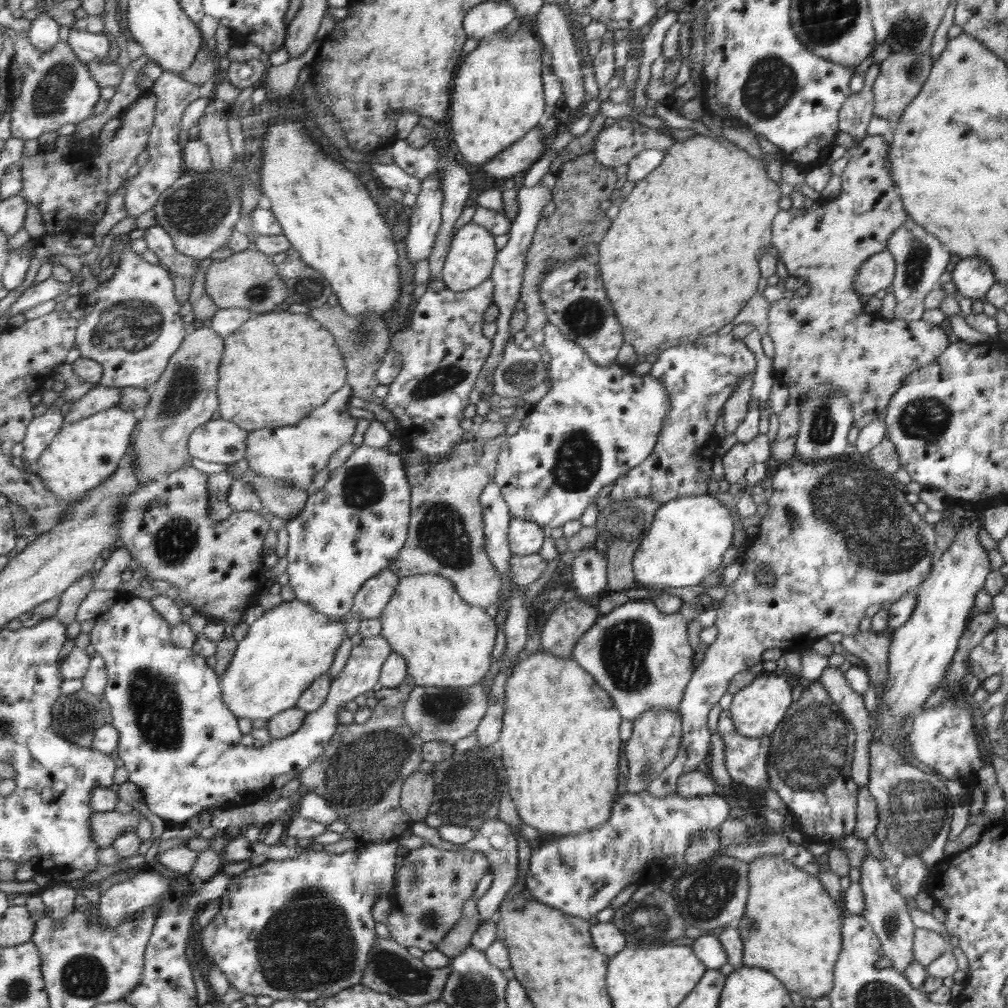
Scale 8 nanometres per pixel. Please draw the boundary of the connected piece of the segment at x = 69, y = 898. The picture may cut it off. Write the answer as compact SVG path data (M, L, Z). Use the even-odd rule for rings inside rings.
M51 883L43 892L42 899L48 906L48 917L62 921L74 913L76 898L78 898L78 884L65 883L62 885Z

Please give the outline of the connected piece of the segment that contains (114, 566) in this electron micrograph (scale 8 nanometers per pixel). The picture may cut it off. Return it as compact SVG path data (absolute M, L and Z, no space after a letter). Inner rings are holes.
M126 547L114 548L107 555L106 564L95 577L95 588L118 592L123 583L123 574L128 569L134 568L136 563L131 550Z

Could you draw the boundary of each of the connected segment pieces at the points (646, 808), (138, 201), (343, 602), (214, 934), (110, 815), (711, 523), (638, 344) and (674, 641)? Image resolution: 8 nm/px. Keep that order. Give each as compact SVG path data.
M647 790L642 793L623 792L614 805L613 816L604 825L574 836L560 837L532 852L525 887L533 899L573 917L594 918L625 888L632 884L657 883L675 868L688 870L684 852L696 832L720 826L730 816L730 804L722 794L686 798L677 793L657 797Z
M166 71L156 83L152 92L158 95L157 122L153 134L149 140L150 160L141 168L140 172L127 182L126 206L129 216L142 216L144 212L155 208L161 200L164 192L185 173L184 152L180 146L180 134L182 134L182 118L186 108L200 100L210 98L202 96L204 85L194 84L186 80L182 75Z
M362 444L354 450L354 453L350 458L348 458L347 462L344 462L342 466L336 468L330 473L328 481L320 491L307 498L304 508L296 514L294 518L290 519L285 526L289 536L287 549L288 565L285 570L290 577L288 585L293 588L296 594L296 599L308 603L310 606L314 607L314 610L325 614L333 621L344 620L344 616L346 616L346 614L348 614L348 612L353 608L354 597L356 597L357 593L360 592L362 585L364 585L369 578L372 578L383 570L388 569L389 566L392 565L400 556L401 550L405 546L406 538L409 538L409 536L406 536L406 530L408 530L408 518L410 518L411 513L411 508L408 508L408 504L411 503L411 498L410 483L406 482L406 477L407 474L404 474L404 468L402 468L402 460L400 460L400 456L392 456L391 452L388 450L373 448L372 446L365 446Z
M396 839L390 841L373 842L372 844L359 844L355 849L340 854L328 851L315 852L312 849L298 855L297 858L284 859L280 862L267 859L264 864L252 866L242 874L234 876L234 882L230 886L230 892L221 899L221 911L214 920L203 928L200 934L200 944L206 956L211 958L212 964L219 966L224 974L228 975L229 981L238 992L250 994L250 996L270 996L274 1001L300 999L306 1002L316 1001L319 998L332 998L343 990L350 989L354 985L360 984L360 979L367 966L368 954L372 950L376 939L374 932L374 918L372 918L372 904L374 898L382 892L382 882L384 882L384 892L388 892L394 883L394 860L396 860Z
M96 812L93 816L93 837L95 841L106 848L130 831L136 831L140 826L142 816L138 812L124 814L124 812Z
M699 494L661 503L632 561L636 585L664 584L664 588L678 588L698 584L720 566L732 536L732 512L714 496Z
M694 135L684 142L676 142L676 144L669 146L664 150L664 158L660 163L660 166L657 166L646 178L639 180L634 186L634 190L630 192L630 194L624 199L624 201L619 205L619 213L614 219L613 225L610 226L608 232L605 234L603 239L599 242L599 250L600 250L600 270L602 270L602 278L606 278L606 290L610 290L610 302L614 302L614 310L618 310L618 322L622 322L622 330L626 330L626 342L628 344L632 344L636 354L660 354L663 350L672 349L676 344L680 344L680 340L684 342L684 340L696 341L698 337L705 337L709 334L716 333L722 326L726 326L728 322L731 322L732 318L746 306L746 303L754 293L757 292L758 280L760 280L760 270L758 270L758 260L768 252L768 248L772 247L772 236L770 236L770 232L772 232L772 220L776 216L776 212L780 210L778 208L778 200L780 200L780 190L778 190L778 186L780 184L776 184L774 180L770 180L768 176L766 176L766 169L764 168L764 164L760 159L756 159L756 157L752 157L740 147L737 147L734 143L726 139L718 139L716 140L714 137L709 137L707 135Z
M646 598L629 600L612 612L597 618L596 624L588 633L581 636L581 640L574 647L572 658L609 691L617 709L621 711L622 718L633 721L652 708L675 710L684 700L689 680L695 673L692 664L694 650L688 644L686 628L688 620L680 611L666 614L652 600Z

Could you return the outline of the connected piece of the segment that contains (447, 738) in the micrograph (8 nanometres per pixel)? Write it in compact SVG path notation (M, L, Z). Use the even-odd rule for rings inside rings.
M488 674L477 685L468 688L450 688L449 686L418 686L415 685L414 694L410 693L410 702L406 703L406 722L426 738L426 742L442 741L454 745L457 740L477 730L477 726L488 712L488 699L484 691L484 684L494 679L494 674Z

